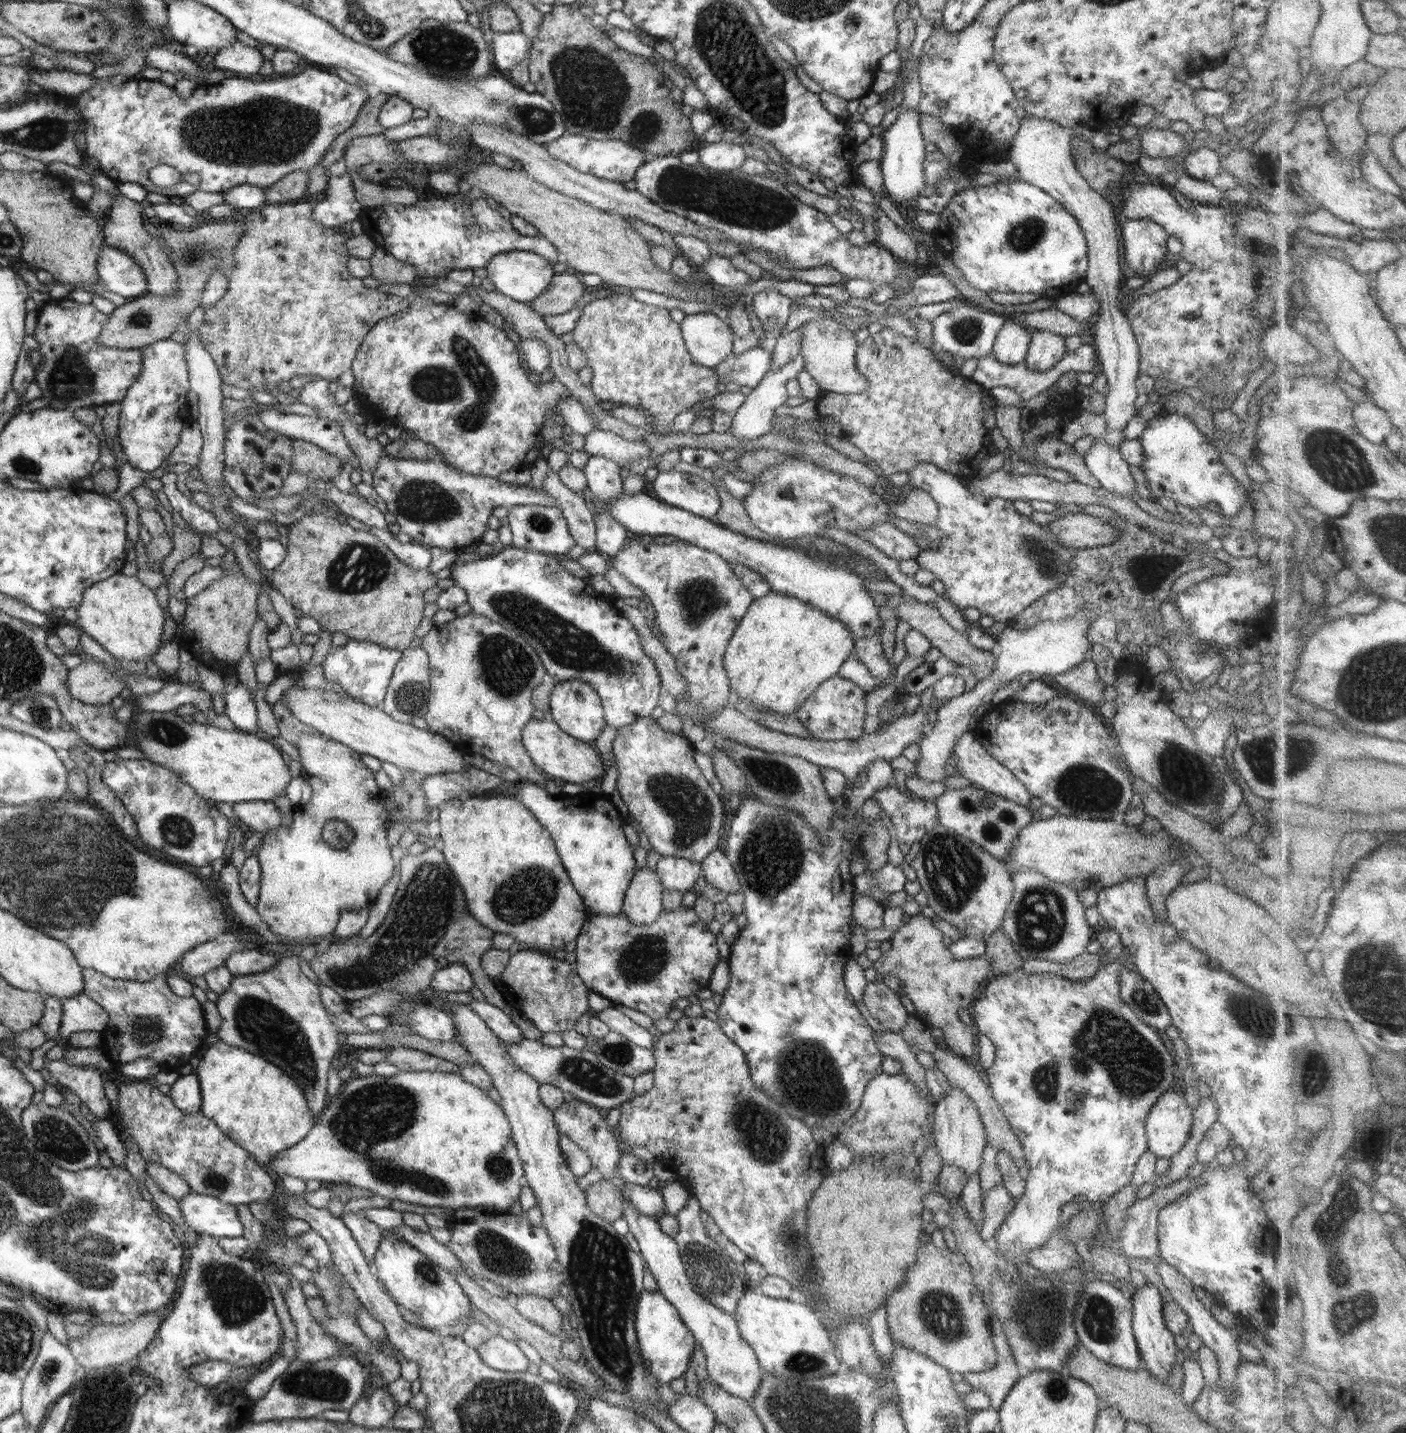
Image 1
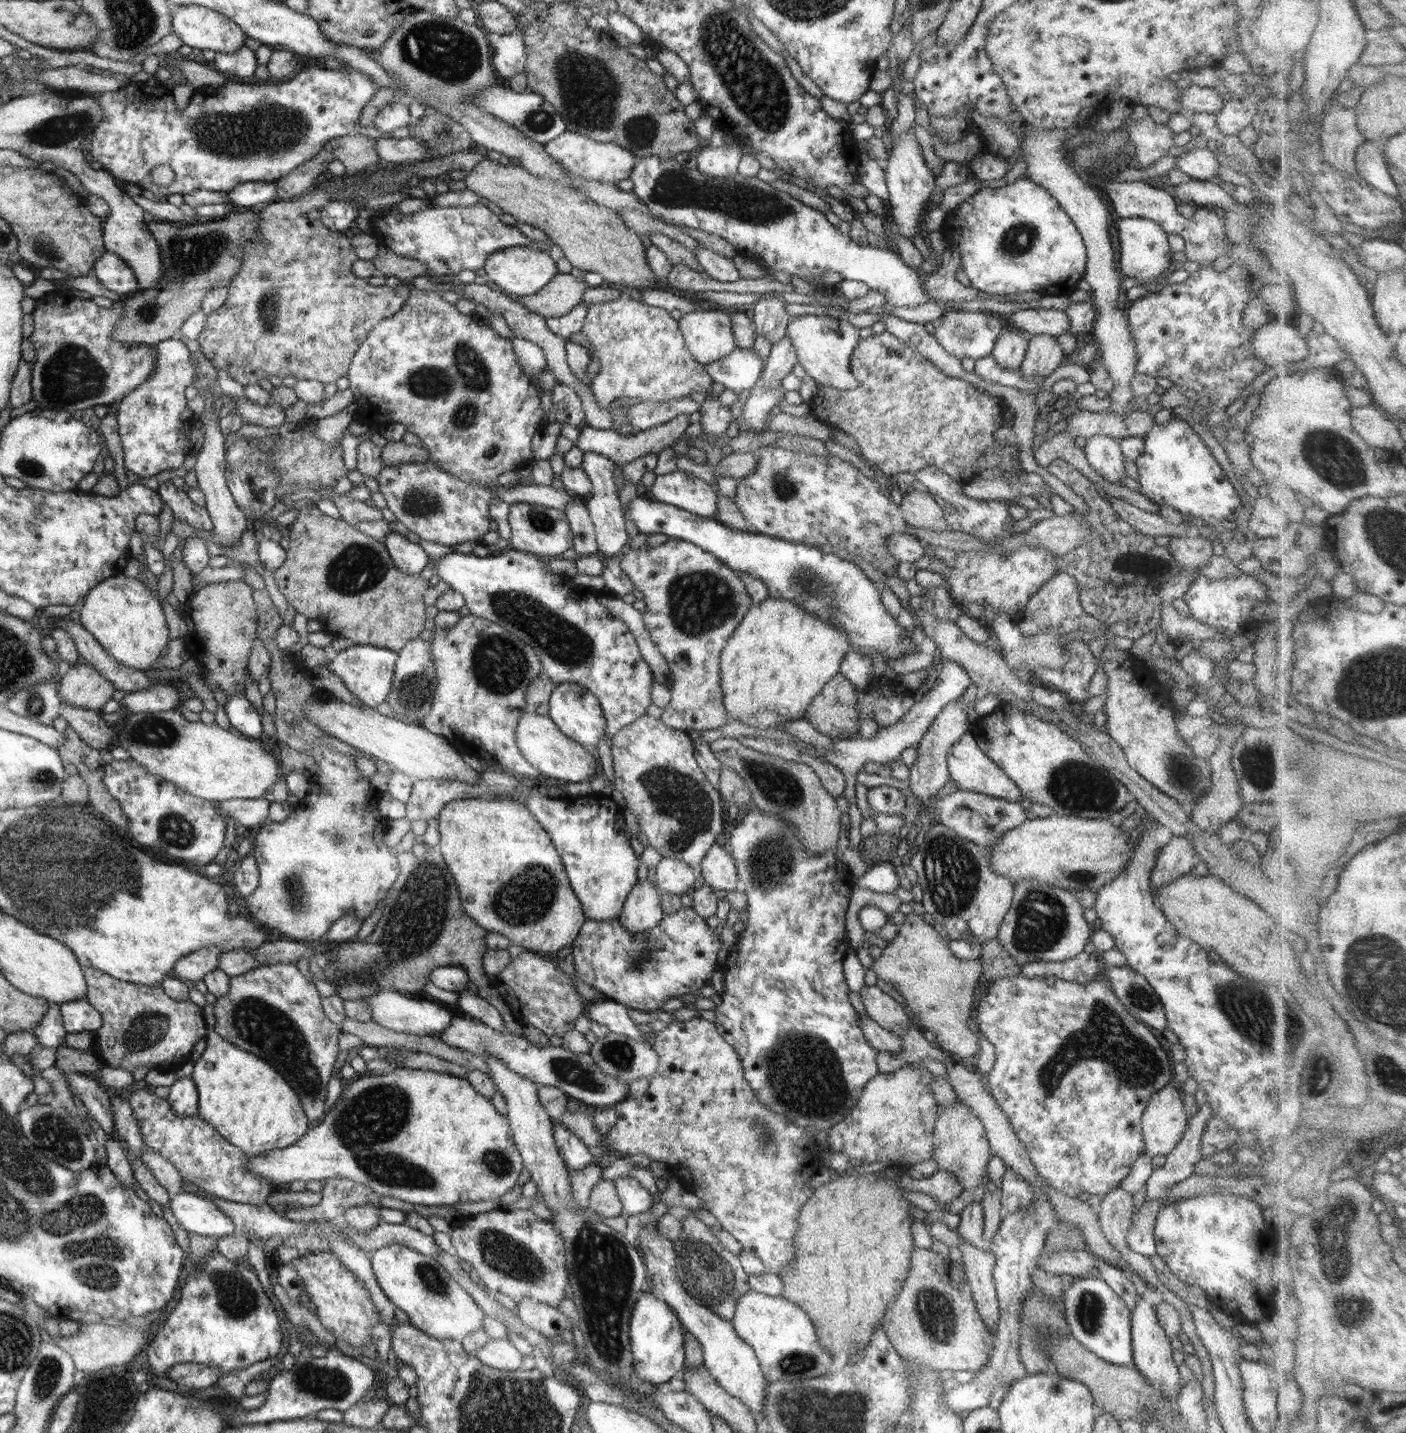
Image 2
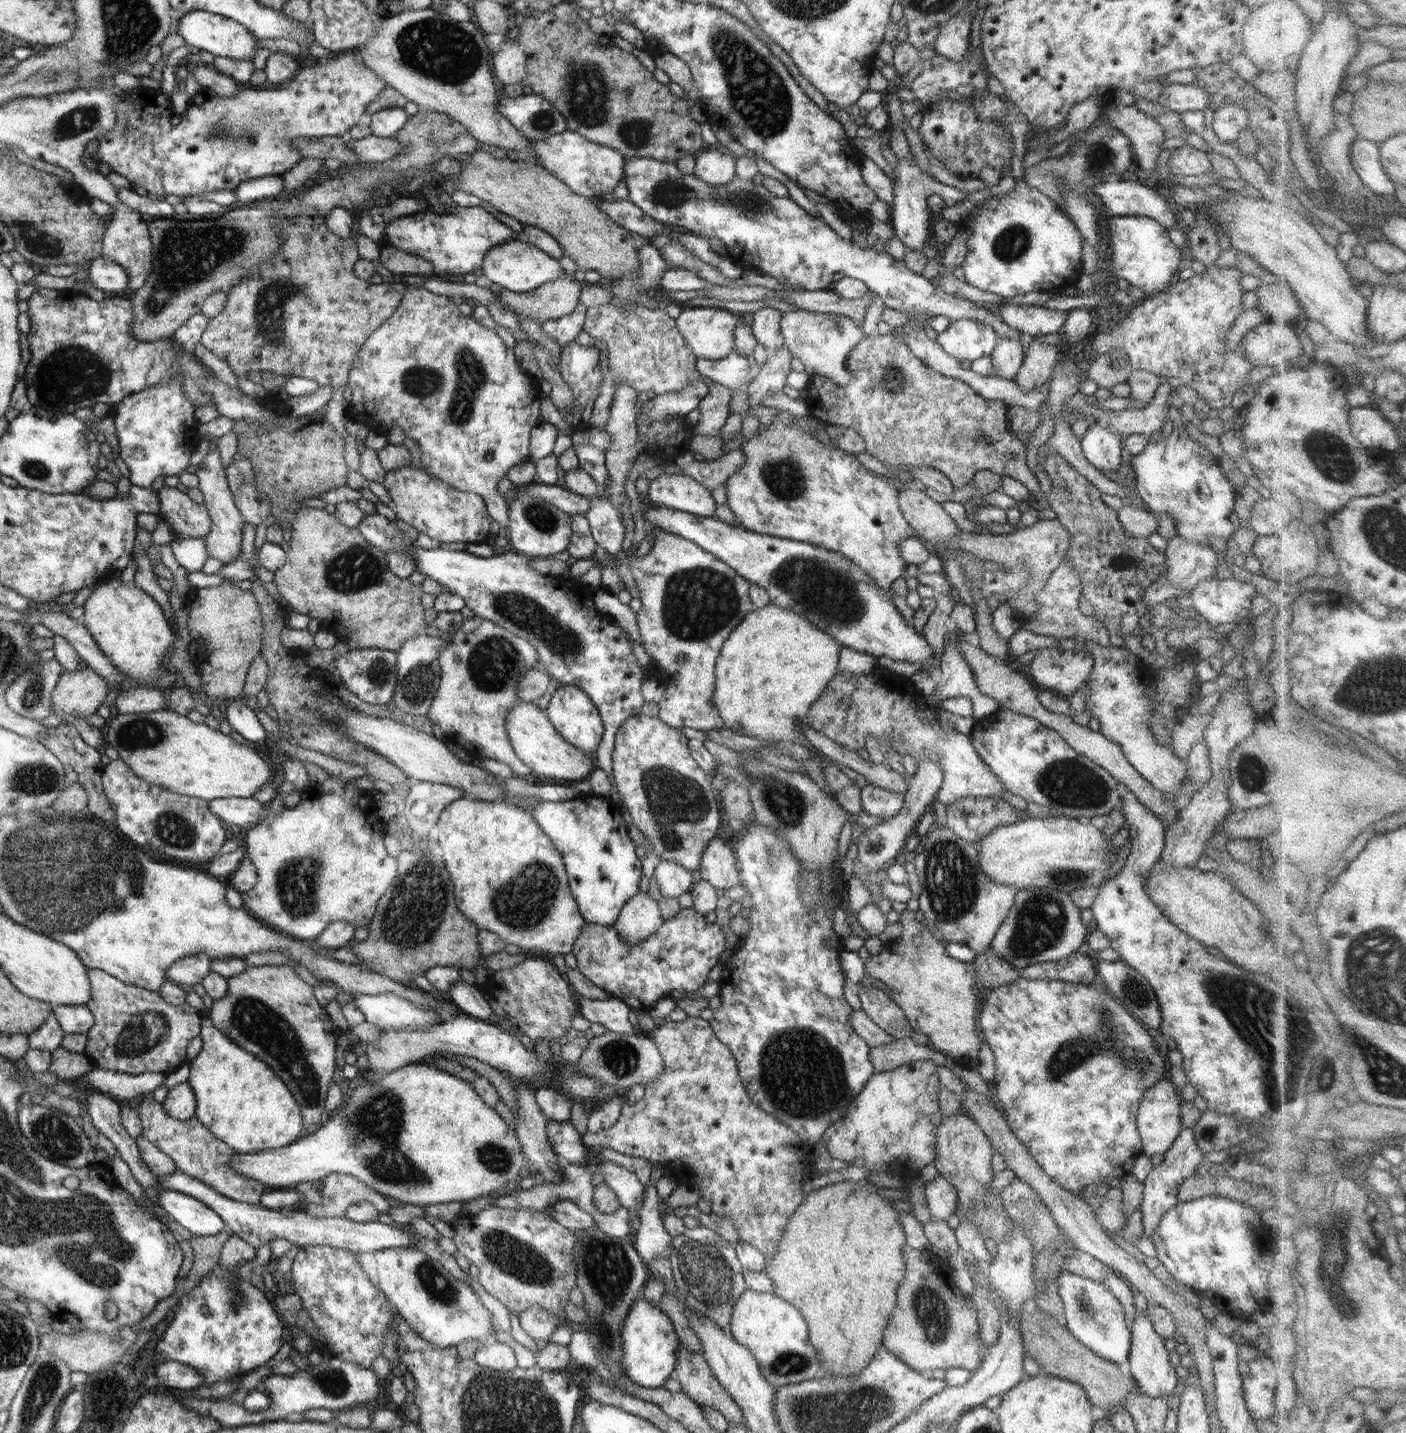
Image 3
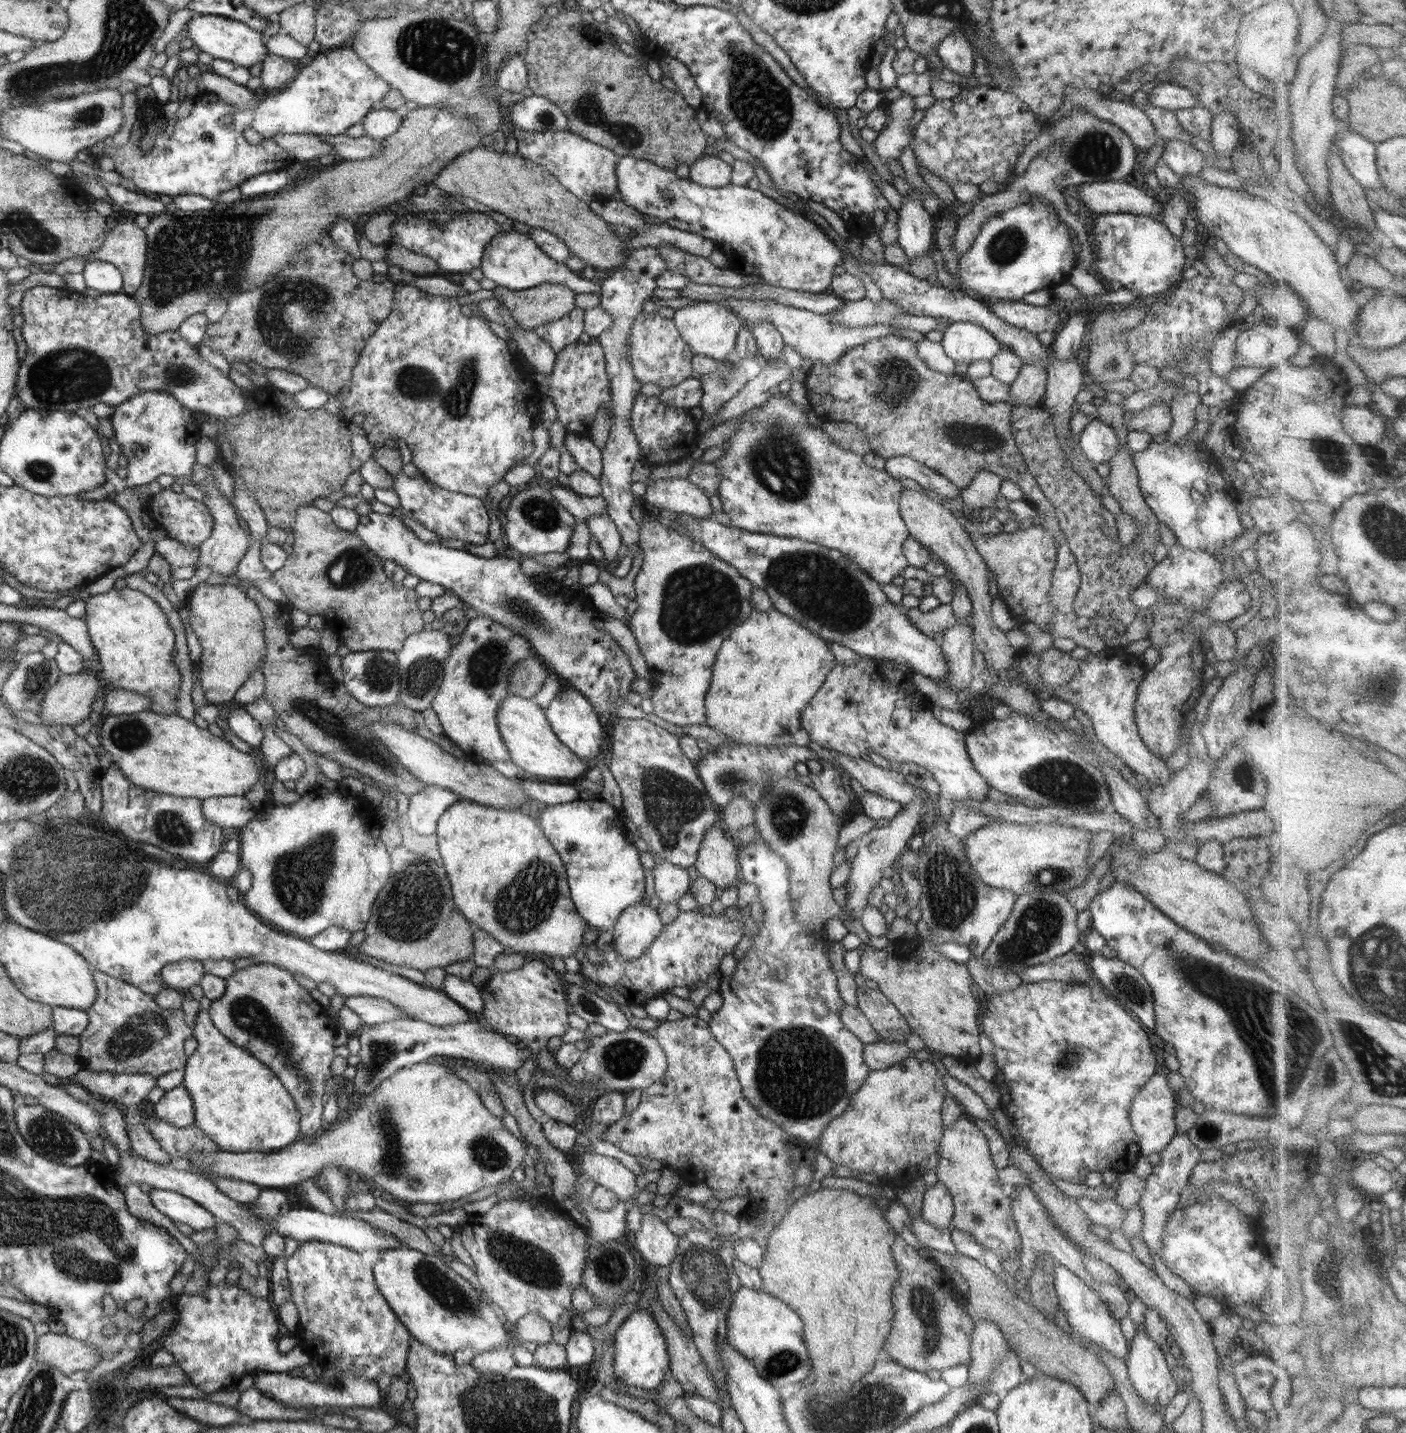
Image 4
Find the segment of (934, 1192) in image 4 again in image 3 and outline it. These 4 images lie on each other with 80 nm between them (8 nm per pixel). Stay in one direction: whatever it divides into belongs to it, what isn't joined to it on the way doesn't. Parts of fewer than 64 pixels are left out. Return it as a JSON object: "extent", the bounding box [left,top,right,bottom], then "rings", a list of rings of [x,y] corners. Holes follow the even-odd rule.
{"extent":[924,1175,958,1221],"rings":[[[942,1175],[924,1182],[924,1192],[932,1221],[946,1221],[949,1216],[956,1213],[958,1191]]]}

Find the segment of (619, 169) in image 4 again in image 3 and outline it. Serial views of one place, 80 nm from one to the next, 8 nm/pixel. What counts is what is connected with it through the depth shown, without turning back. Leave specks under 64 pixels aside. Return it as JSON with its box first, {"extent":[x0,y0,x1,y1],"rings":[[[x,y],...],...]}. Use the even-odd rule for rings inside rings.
{"extent":[623,158,1034,351],"rings":[[[629,158],[625,160],[623,180],[628,188],[628,200],[633,202],[644,214],[651,216],[658,222],[668,222],[684,228],[686,233],[691,233],[704,239],[718,238],[726,246],[726,256],[734,264],[740,265],[743,270],[749,269],[754,273],[768,274],[776,278],[783,288],[798,286],[809,291],[827,290],[832,285],[834,274],[842,272],[846,276],[861,280],[869,290],[879,294],[888,308],[907,314],[932,314],[932,316],[944,315],[950,320],[977,320],[986,326],[991,326],[1000,337],[1017,338],[1026,351],[1034,340],[1031,334],[1020,332],[1008,326],[999,313],[991,307],[972,302],[966,298],[948,294],[932,280],[910,270],[904,261],[893,259],[886,251],[878,253],[870,247],[862,249],[857,244],[854,246],[850,241],[842,239],[834,229],[830,228],[823,220],[813,217],[802,209],[791,198],[780,198],[771,193],[764,185],[756,185],[751,180],[742,180],[735,176],[726,184],[712,186],[700,180],[693,174],[684,174],[676,167],[676,163],[660,162],[653,158]]]}

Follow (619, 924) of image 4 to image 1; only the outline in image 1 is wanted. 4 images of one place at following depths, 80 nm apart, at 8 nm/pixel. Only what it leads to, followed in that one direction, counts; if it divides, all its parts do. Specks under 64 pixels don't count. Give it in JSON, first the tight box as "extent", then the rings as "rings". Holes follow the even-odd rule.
{"extent":[621,866,664,927],"rings":[[[647,866],[644,869],[638,868],[630,881],[630,886],[626,889],[621,913],[636,927],[650,925],[658,921],[658,916],[663,910],[664,889],[656,871]]]}

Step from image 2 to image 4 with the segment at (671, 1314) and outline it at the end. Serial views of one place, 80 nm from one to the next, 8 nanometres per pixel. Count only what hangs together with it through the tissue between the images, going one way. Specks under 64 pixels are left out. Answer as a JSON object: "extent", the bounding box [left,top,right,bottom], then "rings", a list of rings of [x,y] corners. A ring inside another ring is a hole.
{"extent":[613,1310,668,1391],"rings":[[[649,1310],[634,1311],[620,1324],[613,1336],[614,1379],[619,1378],[629,1386],[644,1391],[656,1390],[668,1373],[667,1342]]]}

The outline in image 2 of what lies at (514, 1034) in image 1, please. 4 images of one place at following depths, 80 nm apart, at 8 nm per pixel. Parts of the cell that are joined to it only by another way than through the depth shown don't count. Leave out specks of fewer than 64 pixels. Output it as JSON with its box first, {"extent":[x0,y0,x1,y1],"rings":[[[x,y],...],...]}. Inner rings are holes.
{"extent":[458,991,507,1031],"rings":[[[469,991],[458,992],[458,1008],[476,1021],[483,1022],[491,1029],[507,1031],[500,1011],[487,1000]]]}

